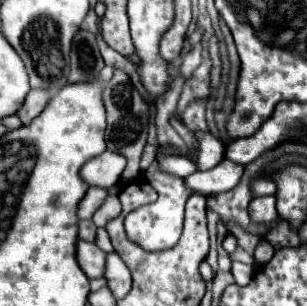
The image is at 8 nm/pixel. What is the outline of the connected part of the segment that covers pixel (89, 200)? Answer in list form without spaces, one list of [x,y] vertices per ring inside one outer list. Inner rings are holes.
[[[91,187],[87,191],[87,195],[83,197],[83,201],[79,203],[79,219],[91,219],[93,213],[103,205],[103,201],[107,199],[109,191],[101,189],[101,187]]]

